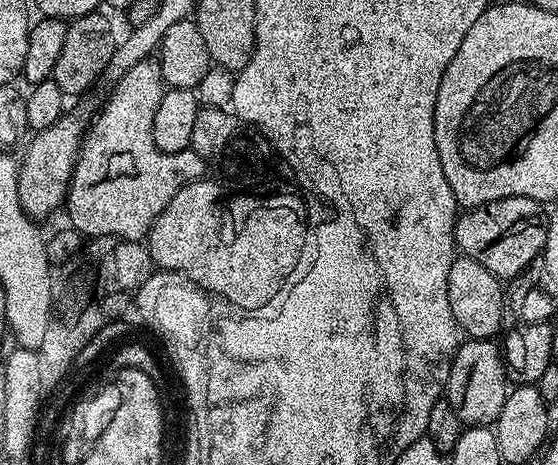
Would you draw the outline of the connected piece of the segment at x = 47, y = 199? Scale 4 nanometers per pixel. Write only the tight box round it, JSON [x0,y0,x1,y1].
[18,113,85,221]

